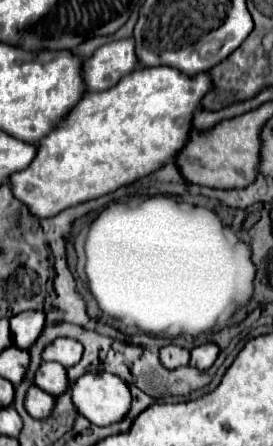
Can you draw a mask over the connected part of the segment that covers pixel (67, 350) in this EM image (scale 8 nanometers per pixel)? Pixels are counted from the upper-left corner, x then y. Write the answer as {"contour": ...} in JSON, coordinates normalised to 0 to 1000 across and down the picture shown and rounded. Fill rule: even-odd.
{"contour":[[[205,758],[154,794],[168,812],[220,812],[234,825],[264,825],[300,803],[300,771],[264,758]]]}

